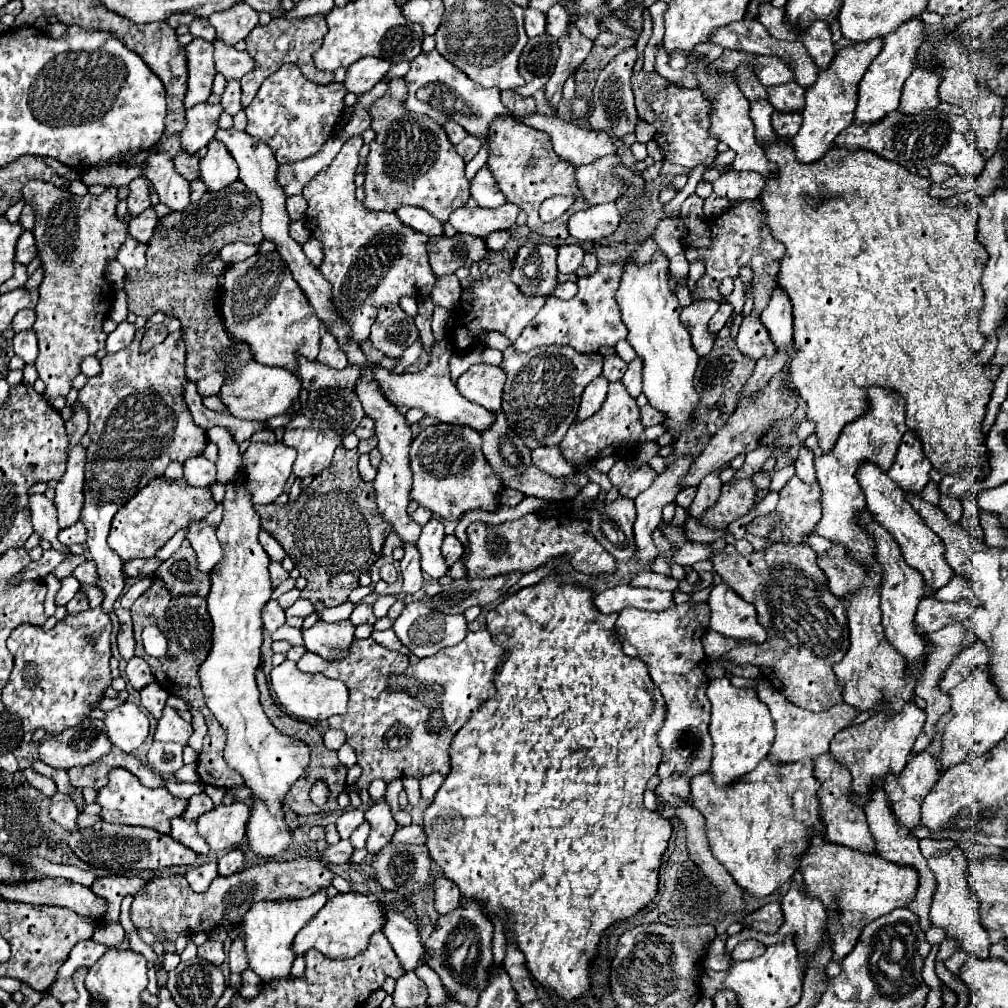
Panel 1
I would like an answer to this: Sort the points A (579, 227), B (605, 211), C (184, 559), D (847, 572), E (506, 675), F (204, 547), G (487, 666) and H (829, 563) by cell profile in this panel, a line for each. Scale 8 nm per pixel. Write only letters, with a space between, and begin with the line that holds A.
A B
C
D H
E
F
G

